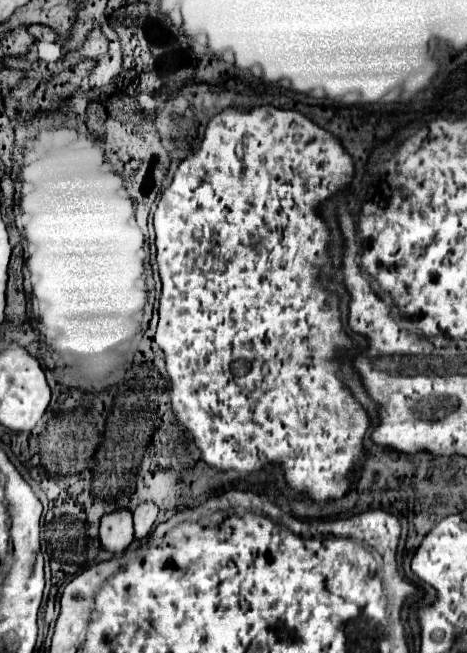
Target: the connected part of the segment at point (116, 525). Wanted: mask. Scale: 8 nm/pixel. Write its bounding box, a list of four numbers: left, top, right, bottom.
[100,510,132,554]

